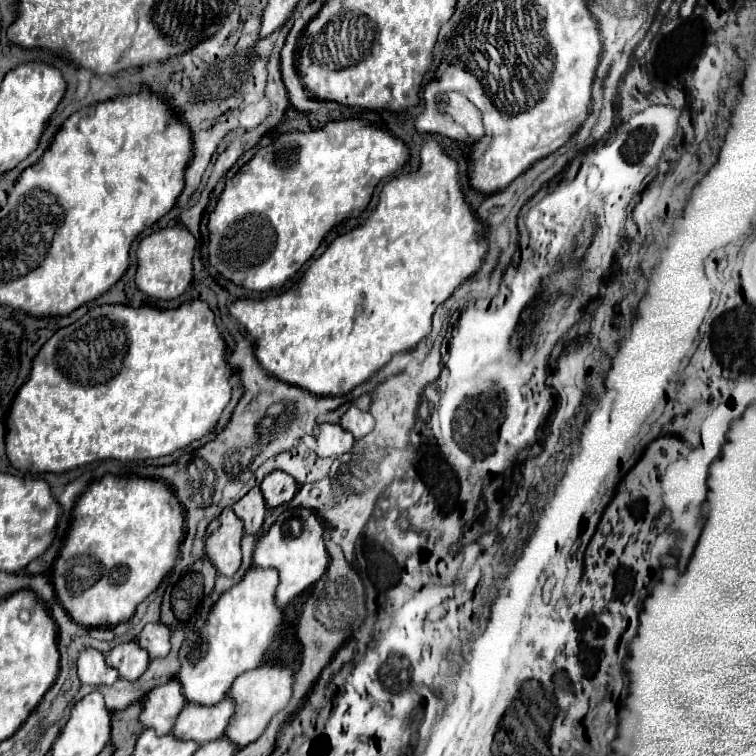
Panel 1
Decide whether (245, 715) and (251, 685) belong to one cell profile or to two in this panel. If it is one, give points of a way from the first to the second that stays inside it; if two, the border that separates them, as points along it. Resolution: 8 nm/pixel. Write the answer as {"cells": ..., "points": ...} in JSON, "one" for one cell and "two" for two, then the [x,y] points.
{"cells":"one","points":[[254,701]]}

